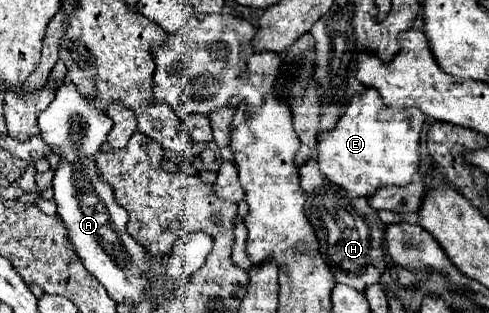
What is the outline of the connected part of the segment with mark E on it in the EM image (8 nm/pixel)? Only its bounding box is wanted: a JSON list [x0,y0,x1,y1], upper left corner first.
[319,87,425,197]

